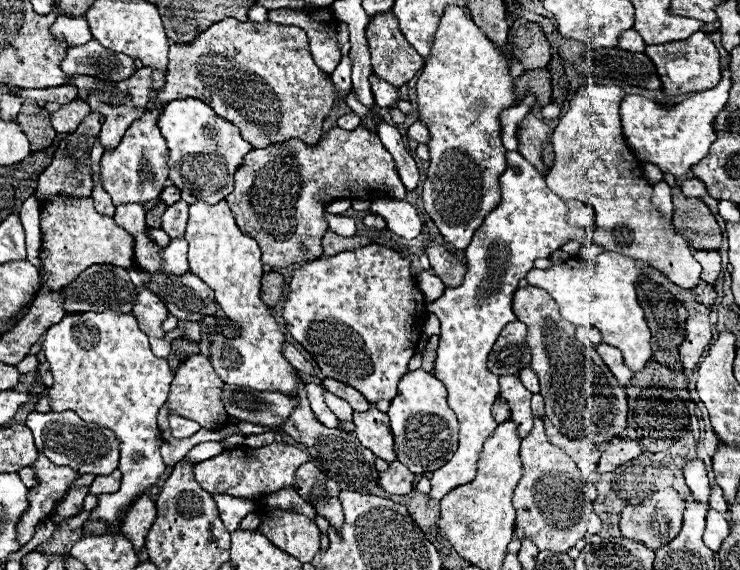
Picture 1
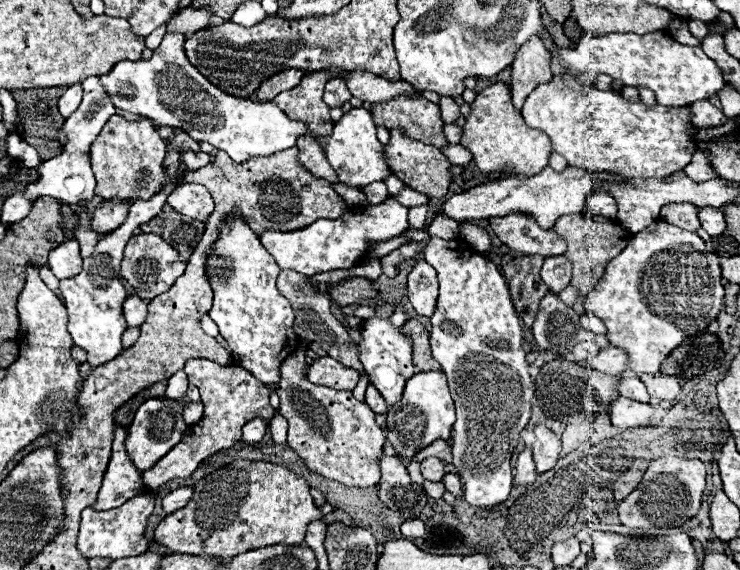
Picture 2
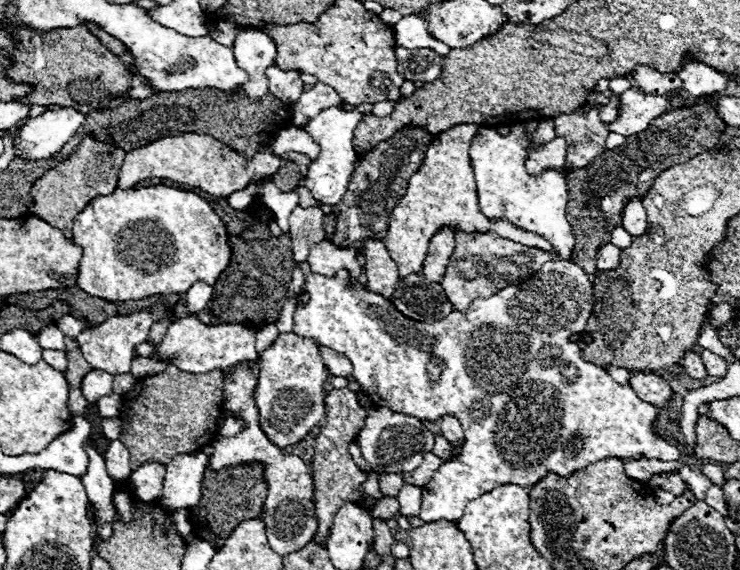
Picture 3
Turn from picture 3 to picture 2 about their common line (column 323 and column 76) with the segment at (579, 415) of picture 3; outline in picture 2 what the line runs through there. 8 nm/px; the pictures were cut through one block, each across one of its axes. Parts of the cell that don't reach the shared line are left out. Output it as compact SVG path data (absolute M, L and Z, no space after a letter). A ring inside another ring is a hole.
M176 162L176 164L168 166L166 168L166 180L168 180L166 186L162 186L162 190L156 192L154 196L150 196L148 200L142 200L142 198L134 200L130 204L126 222L122 226L118 226L114 232L100 236L92 256L84 258L82 272L74 278L60 280L60 290L62 290L64 304L68 308L68 318L70 318L68 332L72 334L74 344L88 352L88 364L92 368L114 360L122 352L120 338L122 338L122 332L128 328L128 324L122 316L122 304L126 298L126 290L118 280L124 246L134 236L136 228L140 228L142 224L146 224L146 220L152 220L152 216L158 216L158 212L162 212L162 208L166 206L166 196L170 196L170 192L178 184L184 184L186 172L188 172L188 166L184 162Z

